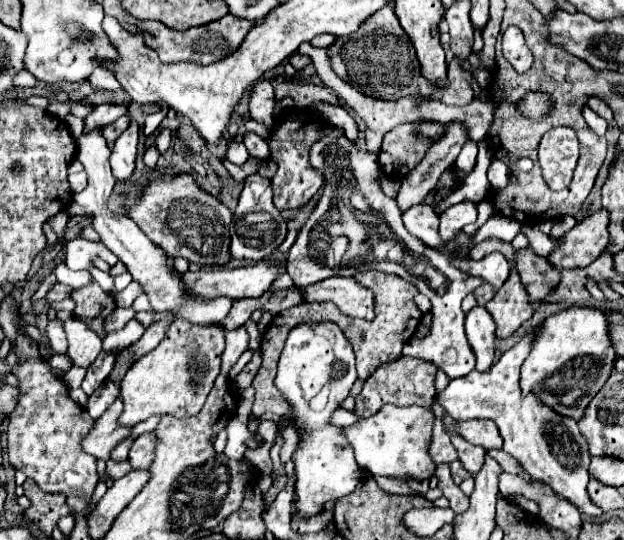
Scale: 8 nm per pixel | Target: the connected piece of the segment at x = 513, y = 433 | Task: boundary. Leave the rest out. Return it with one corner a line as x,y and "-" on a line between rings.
544,323
536,325
512,349
504,351
502,357
488,371
474,369
466,377
452,379
442,393
434,395
434,401
448,415
452,415
454,421
492,419
498,425
500,433
504,435
504,451
516,457
524,465
524,469
530,473
532,479
544,481
562,499
568,499
570,503
580,507
580,511
584,511
586,515
598,517
602,515
602,509
598,509
586,493
586,485
590,479
588,477
590,453
588,453
586,439
578,431
576,421
544,405
540,401
540,393
530,391
524,395
520,389
520,365
528,357
528,351
532,349
532,343
536,341
536,335
540,333
542,325

